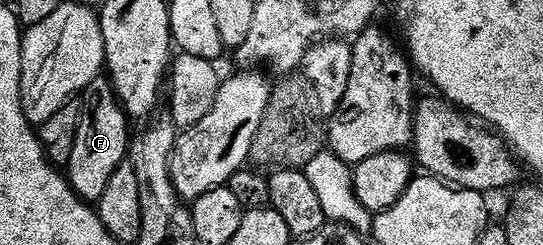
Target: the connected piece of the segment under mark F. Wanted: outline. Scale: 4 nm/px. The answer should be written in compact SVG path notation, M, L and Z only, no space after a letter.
M107 77L96 78L82 95L80 127L74 144L74 152L66 167L66 177L72 190L89 204L99 203L110 176L128 157L130 145L130 119L116 98L116 90Z

